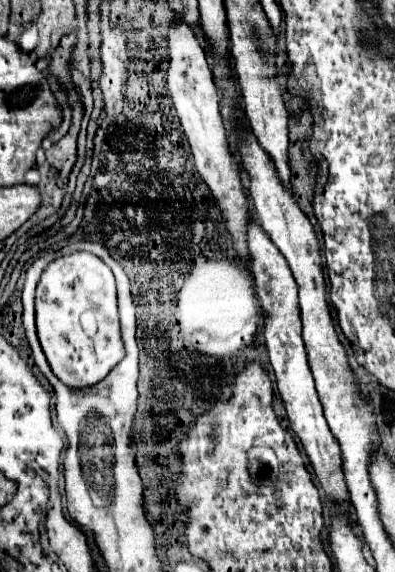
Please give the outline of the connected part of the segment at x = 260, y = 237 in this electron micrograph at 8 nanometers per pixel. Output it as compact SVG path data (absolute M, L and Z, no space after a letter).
M253 217L247 227L247 247L249 247L249 261L251 261L251 273L255 277L257 297L261 303L261 309L265 313L265 327L263 337L269 353L269 363L275 371L277 379L277 391L285 403L285 411L289 417L289 427L295 431L299 441L305 447L305 453L323 485L323 491L327 499L339 499L343 503L349 503L349 493L343 481L341 473L341 451L331 435L327 421L323 417L323 407L317 397L313 375L307 365L307 351L301 339L301 319L299 319L299 303L297 303L297 285L291 275L291 269L287 267L287 259L271 245L271 239L267 233L263 233L263 227Z

